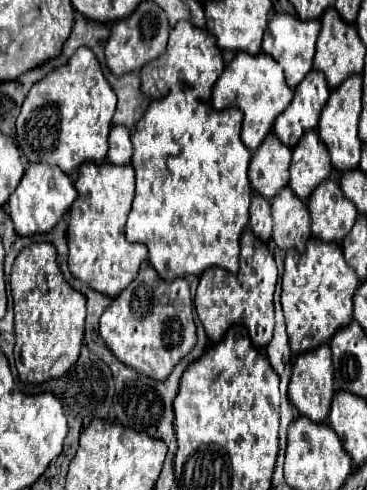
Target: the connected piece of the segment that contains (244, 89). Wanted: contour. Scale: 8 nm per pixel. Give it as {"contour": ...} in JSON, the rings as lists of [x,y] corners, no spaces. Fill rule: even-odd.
{"contour":[[[239,52],[231,60],[231,64],[221,74],[221,80],[217,80],[211,96],[211,104],[217,110],[241,108],[241,112],[245,114],[241,140],[251,152],[255,152],[261,146],[261,140],[265,140],[265,136],[273,128],[275,118],[291,104],[291,100],[293,90],[285,84],[283,68],[267,54],[249,54],[249,52]]]}

